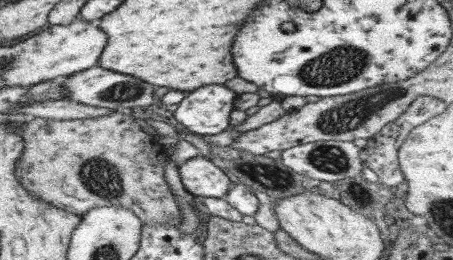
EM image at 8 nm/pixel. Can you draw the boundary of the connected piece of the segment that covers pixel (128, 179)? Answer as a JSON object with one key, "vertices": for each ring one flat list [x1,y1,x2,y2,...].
{"vertices":[[99,111,94,117,85,119,33,118,26,122,22,131,25,153,17,161,17,180,33,196,51,203,55,208,65,209,71,214,83,216,91,209,106,206,132,208,133,214,145,224,179,224,183,220,178,202,165,181,164,167,169,163,166,150,154,142,154,138,143,132,135,122,136,114]]}

